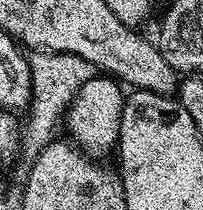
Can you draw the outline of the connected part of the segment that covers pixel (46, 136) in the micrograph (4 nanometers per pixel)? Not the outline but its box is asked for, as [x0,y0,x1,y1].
[21,51,99,157]

